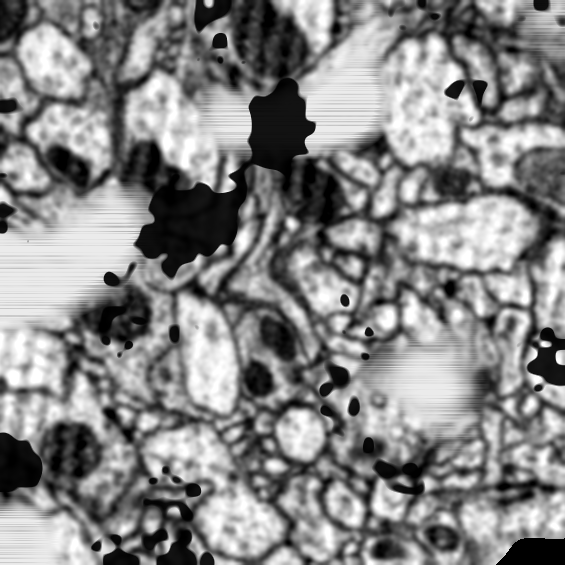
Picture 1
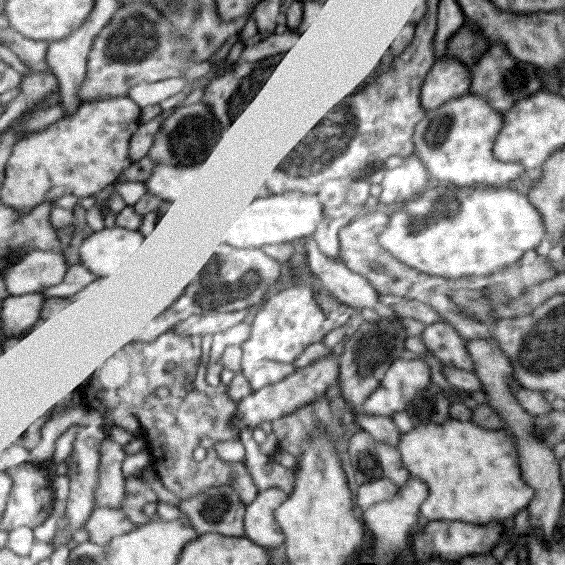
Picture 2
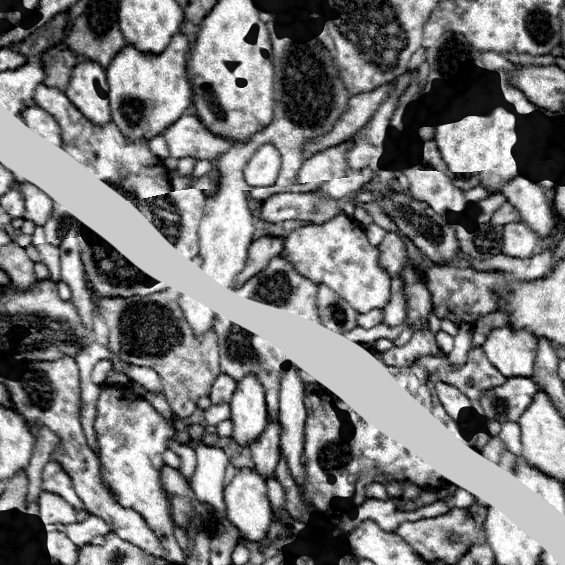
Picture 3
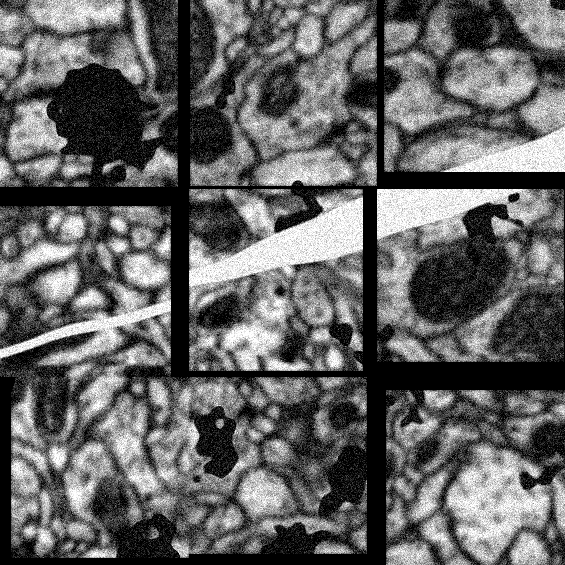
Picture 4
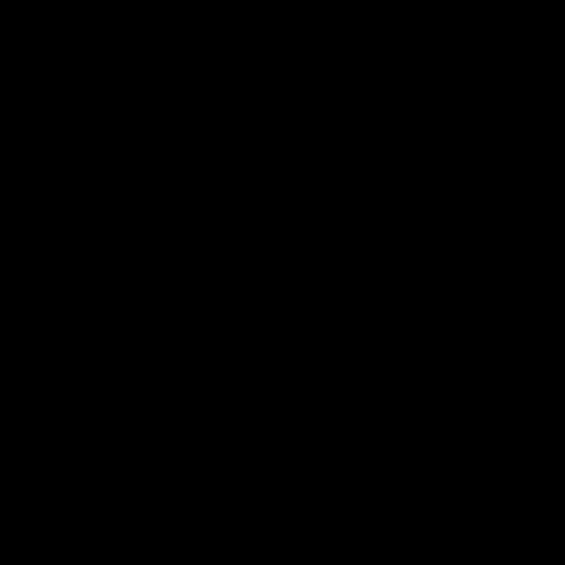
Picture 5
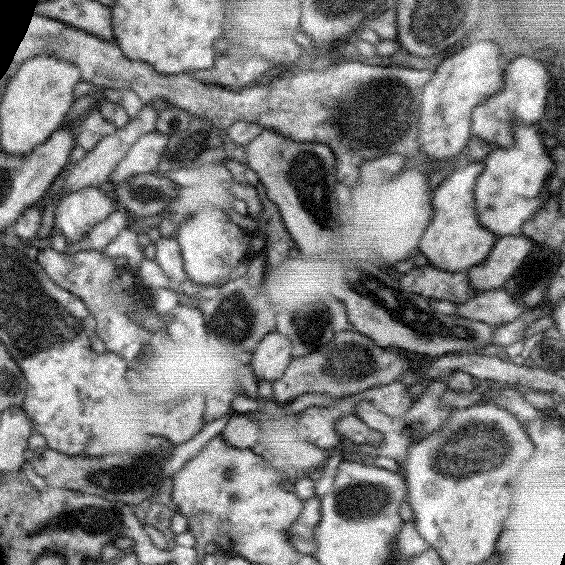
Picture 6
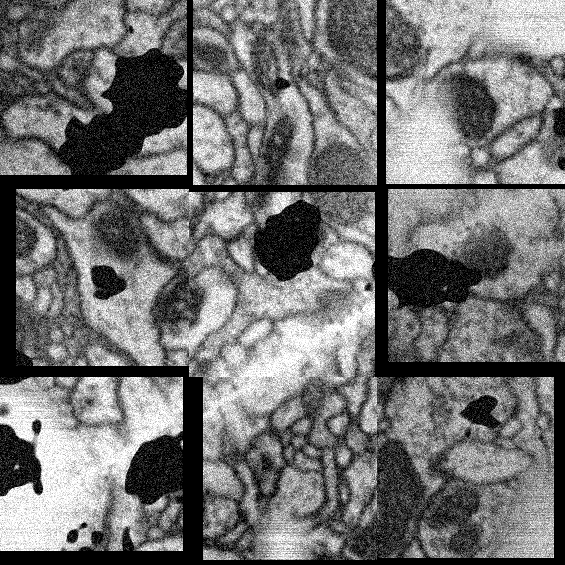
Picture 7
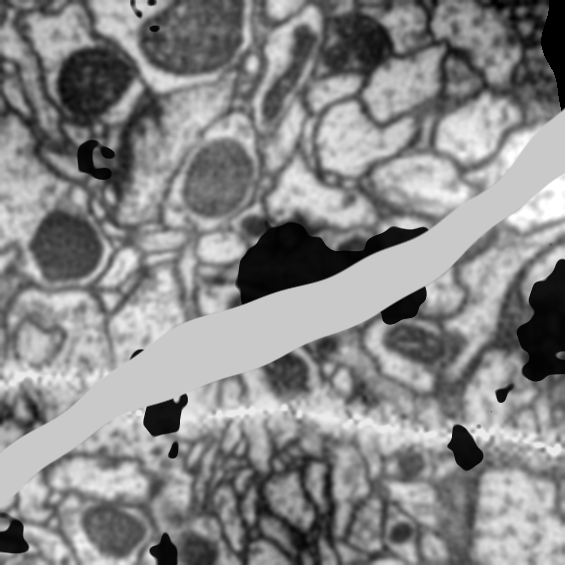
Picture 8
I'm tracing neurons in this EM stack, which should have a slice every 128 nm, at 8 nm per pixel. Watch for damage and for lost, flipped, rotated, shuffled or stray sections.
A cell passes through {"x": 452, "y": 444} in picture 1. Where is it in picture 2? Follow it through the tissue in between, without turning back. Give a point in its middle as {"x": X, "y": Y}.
{"x": 121, "y": 436}

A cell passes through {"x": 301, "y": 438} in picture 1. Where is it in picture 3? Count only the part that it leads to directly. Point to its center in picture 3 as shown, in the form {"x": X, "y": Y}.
{"x": 249, "y": 409}

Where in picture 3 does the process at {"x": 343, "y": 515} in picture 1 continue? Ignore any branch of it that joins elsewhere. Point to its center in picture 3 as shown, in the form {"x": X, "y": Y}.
{"x": 247, "y": 499}

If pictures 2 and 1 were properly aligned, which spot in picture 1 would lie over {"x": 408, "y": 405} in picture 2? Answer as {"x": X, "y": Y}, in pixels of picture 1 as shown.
{"x": 377, "y": 155}

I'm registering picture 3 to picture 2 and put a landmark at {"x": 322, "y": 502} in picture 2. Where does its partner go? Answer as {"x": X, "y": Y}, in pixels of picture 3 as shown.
{"x": 515, "y": 297}

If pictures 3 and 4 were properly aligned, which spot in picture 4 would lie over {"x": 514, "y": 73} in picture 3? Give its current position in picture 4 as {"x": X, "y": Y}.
{"x": 544, "y": 503}

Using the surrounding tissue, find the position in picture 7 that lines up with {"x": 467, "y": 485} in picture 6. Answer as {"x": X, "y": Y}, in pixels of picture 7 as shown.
{"x": 411, "y": 21}

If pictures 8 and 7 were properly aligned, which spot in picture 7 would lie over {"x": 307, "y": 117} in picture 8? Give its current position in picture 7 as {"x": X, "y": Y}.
{"x": 253, "y": 123}

